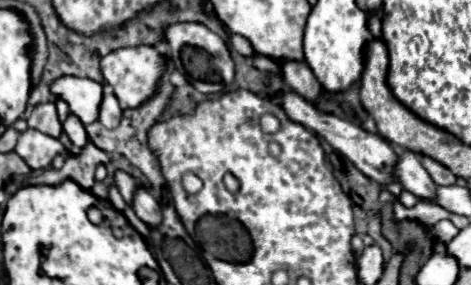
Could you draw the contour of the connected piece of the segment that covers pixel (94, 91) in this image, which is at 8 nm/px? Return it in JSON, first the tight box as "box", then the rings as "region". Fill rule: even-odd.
{"box":[50,76,102,124],"region":[[[62,76],[62,80],[54,80],[50,84],[50,92],[64,100],[74,116],[78,116],[84,124],[98,120],[98,108],[102,102],[102,86],[90,78]]]}

